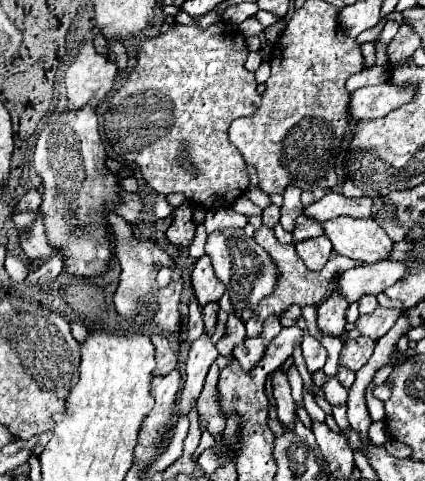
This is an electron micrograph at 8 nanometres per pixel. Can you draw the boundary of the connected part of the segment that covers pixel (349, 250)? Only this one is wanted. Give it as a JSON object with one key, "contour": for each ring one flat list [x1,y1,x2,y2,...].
{"contour":[[336,217,324,221,322,229,338,255,356,261,376,263,386,259,392,251,392,239,374,219]]}

